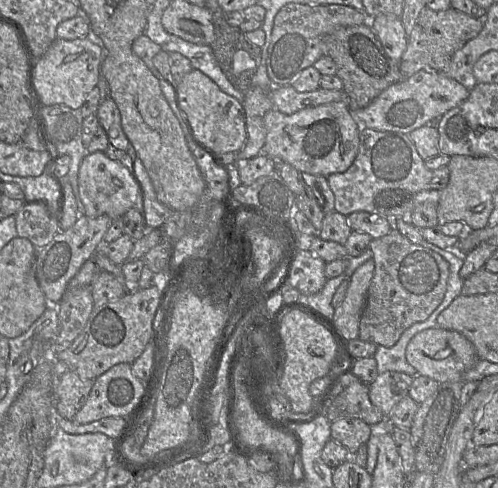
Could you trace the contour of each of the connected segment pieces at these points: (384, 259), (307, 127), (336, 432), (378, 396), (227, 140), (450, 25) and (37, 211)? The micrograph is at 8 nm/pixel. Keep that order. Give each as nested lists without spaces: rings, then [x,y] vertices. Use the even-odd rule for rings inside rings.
[[[398,229],[369,244],[375,262],[366,305],[360,318],[359,337],[377,346],[391,347],[411,325],[425,321],[441,304],[450,276],[449,263],[437,252],[412,243]]]
[[[347,100],[308,107],[291,115],[272,109],[266,113],[264,123],[266,140],[262,153],[274,161],[290,164],[301,173],[324,177],[342,173],[358,154],[362,125],[349,110]]]
[[[345,417],[331,423],[331,438],[354,455],[370,439],[372,427],[358,418]]]
[[[402,372],[379,373],[369,384],[370,400],[388,417],[402,398],[408,395],[412,381],[412,376]]]
[[[192,69],[177,84],[177,101],[194,139],[214,153],[239,152],[247,138],[245,111],[241,102],[223,92],[200,70]]]
[[[425,7],[408,35],[407,47],[399,62],[401,78],[407,79],[420,70],[442,72],[455,52],[476,37],[482,28],[482,19],[471,17],[452,7],[440,11]]]
[[[26,203],[16,213],[17,235],[26,238],[37,248],[49,244],[60,232],[59,218],[44,203]]]

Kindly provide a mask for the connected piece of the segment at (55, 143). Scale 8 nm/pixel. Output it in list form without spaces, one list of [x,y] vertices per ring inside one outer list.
[[[65,105],[44,106],[41,118],[52,160],[60,155],[71,157],[66,181],[70,182],[73,188],[79,215],[85,215],[85,208],[78,191],[78,175],[81,163],[89,153],[82,140],[84,118],[80,109],[72,109]]]

